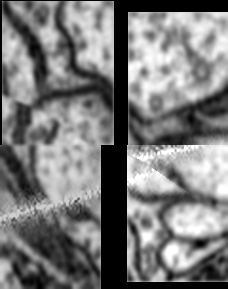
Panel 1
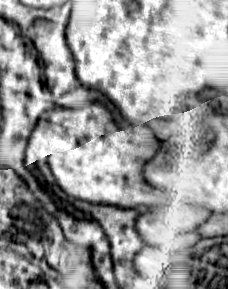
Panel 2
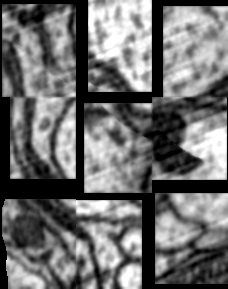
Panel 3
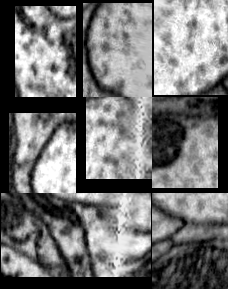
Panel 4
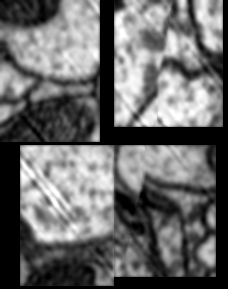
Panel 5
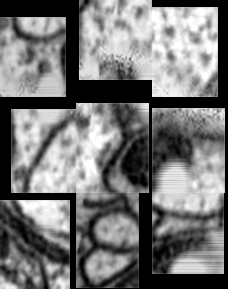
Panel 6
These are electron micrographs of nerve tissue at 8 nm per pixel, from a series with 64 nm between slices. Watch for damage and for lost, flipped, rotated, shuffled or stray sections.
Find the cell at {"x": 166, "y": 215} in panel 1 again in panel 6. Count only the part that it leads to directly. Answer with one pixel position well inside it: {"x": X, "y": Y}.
{"x": 116, "y": 230}

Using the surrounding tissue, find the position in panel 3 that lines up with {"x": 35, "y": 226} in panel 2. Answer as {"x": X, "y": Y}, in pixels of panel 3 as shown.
{"x": 38, "y": 237}

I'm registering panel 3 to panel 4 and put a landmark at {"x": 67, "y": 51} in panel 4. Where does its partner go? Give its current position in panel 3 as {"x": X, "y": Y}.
{"x": 44, "y": 33}

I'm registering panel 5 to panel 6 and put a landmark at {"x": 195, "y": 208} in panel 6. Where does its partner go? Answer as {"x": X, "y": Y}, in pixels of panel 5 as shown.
{"x": 63, "y": 77}

